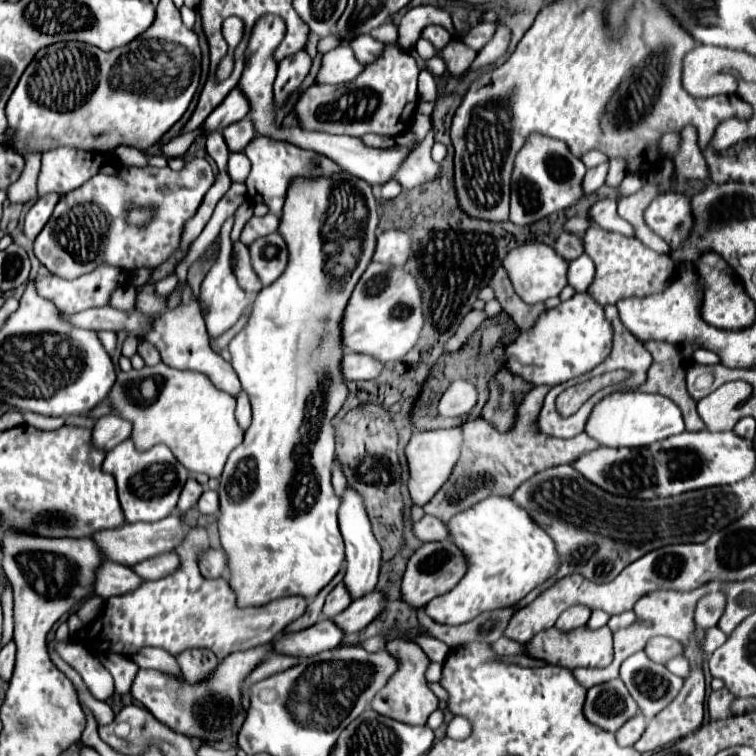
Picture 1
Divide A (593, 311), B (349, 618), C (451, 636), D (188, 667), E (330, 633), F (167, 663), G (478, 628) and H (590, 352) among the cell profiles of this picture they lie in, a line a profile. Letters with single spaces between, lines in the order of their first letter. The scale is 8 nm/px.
A H
B
C G
D
E
F

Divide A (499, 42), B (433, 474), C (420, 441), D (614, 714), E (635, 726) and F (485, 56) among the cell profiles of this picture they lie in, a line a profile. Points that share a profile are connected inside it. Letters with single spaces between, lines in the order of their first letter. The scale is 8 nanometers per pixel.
A F
B C
D
E

